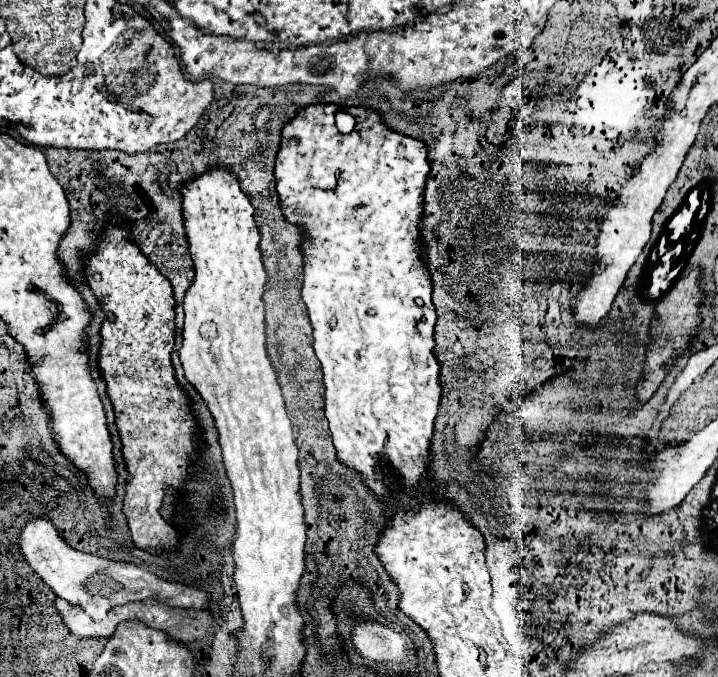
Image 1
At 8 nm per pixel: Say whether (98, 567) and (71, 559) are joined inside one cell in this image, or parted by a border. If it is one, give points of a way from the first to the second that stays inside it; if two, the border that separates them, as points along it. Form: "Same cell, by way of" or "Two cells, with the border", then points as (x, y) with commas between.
Same cell, by way of (82, 566)

